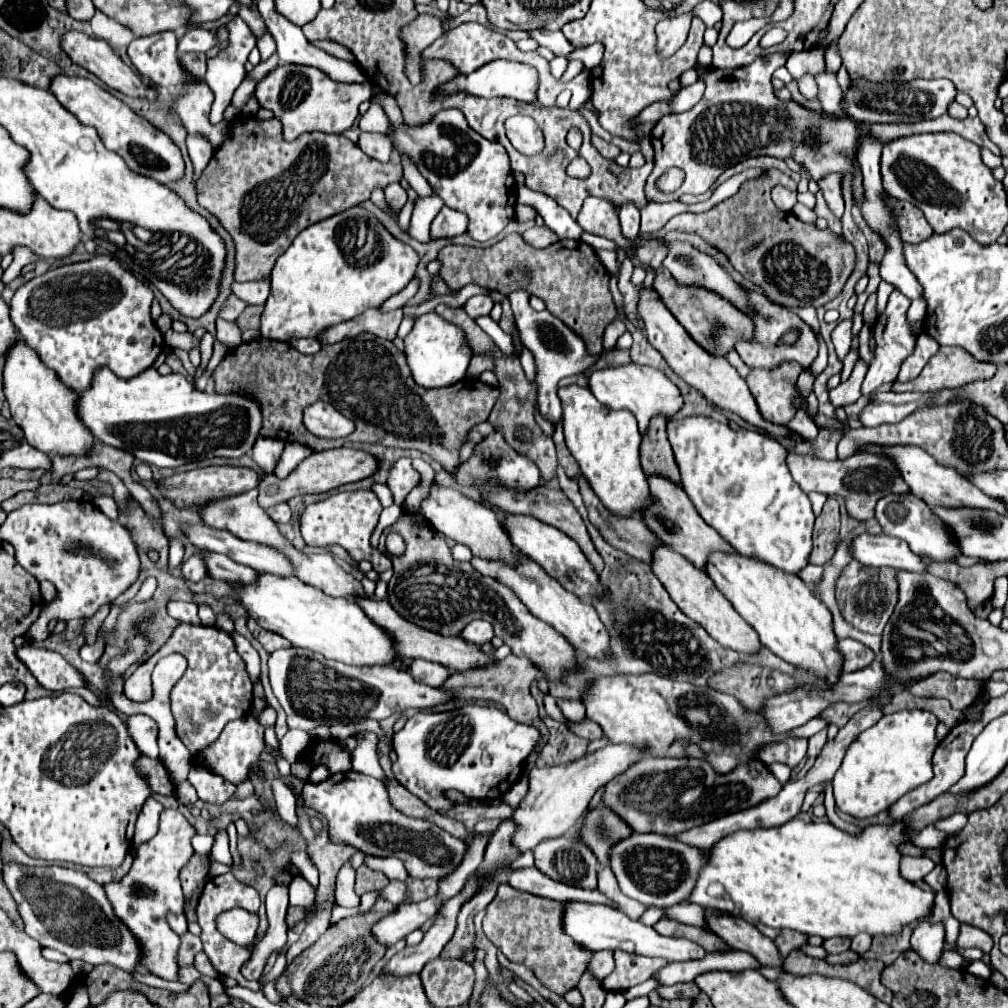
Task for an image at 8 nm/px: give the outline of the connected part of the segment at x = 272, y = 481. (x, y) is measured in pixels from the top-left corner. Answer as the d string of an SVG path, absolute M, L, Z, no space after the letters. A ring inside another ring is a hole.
M335 447L321 453L311 453L307 459L299 463L299 467L287 479L277 479L275 475L263 475L263 481L259 483L259 505L263 509L269 509L271 505L289 501L295 495L327 493L341 485L373 477L379 471L379 465L381 461L375 455L361 449L351 449L351 447Z

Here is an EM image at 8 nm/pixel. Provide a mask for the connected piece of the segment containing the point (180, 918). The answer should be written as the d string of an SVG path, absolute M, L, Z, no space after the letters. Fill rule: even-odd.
M169 915L169 925L177 935L185 935L187 933L187 919L185 915Z

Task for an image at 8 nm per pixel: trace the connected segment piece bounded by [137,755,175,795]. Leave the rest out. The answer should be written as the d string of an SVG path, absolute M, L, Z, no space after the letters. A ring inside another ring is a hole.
M139 757L137 761L137 771L147 777L147 781L151 781L151 789L155 793L161 795L175 795L175 787L169 781L169 775L165 771L165 767L161 765L159 759L149 759L149 757Z

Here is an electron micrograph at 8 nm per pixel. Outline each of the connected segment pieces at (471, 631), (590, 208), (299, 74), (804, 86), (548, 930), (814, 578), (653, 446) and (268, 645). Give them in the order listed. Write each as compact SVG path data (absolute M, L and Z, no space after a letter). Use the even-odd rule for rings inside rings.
M471 621L469 625L463 627L461 639L469 641L469 643L477 643L477 645L485 645L493 639L493 625L489 621Z
M587 197L585 199L585 203L581 207L581 213L577 217L577 223L587 233L601 235L601 237L607 237L607 239L615 241L625 253L635 251L635 241L625 239L623 233L621 233L617 211L607 201L603 201L599 197Z
M277 65L261 81L257 81L255 97L261 107L267 107L283 123L285 139L297 139L305 131L325 131L325 133L343 133L353 125L359 115L359 103L371 99L373 87L369 81L363 85L343 85L331 81L319 69L307 65Z
M804 75L798 83L798 88L801 94L807 99L812 100L817 98L818 89L815 79L812 75Z
M499 885L495 899L487 907L487 915L483 917L483 931L491 943L509 961L527 965L547 989L559 995L577 987L577 981L591 959L589 951L579 949L571 937L563 933L563 905L567 903Z
M807 565L801 573L799 573L799 577L805 581L805 583L809 584L812 587L812 591L816 598L820 599L820 595L816 594L814 591L814 586L818 583L821 583L821 579L823 579L823 567L815 567L815 565Z
M655 417L651 421L649 433L641 443L641 467L643 467L645 475L667 477L671 483L681 485L679 467L675 465L673 449L667 441L663 417Z
M249 617L249 619L247 619L247 627L249 627L249 631L253 633L253 637L255 637L263 647L265 647L265 651L267 651L267 653L273 653L275 649L291 647L291 643L289 643L287 639L279 637L277 633L269 633L267 629L261 629L253 617Z

